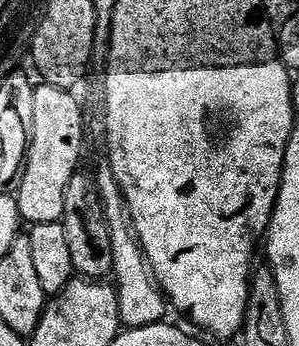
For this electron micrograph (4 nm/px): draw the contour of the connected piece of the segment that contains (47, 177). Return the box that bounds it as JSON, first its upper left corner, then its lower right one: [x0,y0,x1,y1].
[17,83,84,222]

